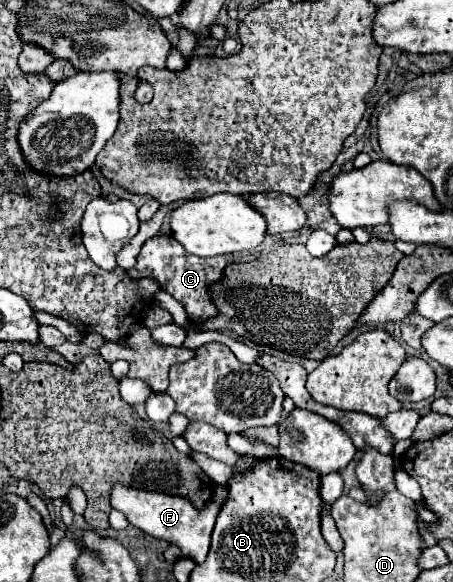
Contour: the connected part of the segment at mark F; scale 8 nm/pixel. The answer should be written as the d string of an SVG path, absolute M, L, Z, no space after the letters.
M121 483L113 485L113 489L111 489L111 507L121 511L131 525L135 525L137 529L141 529L147 535L153 535L153 537L159 537L159 539L165 539L165 541L177 545L183 551L183 557L189 557L195 563L201 563L207 557L209 543L211 543L211 531L213 531L215 519L221 511L221 505L229 499L229 489L217 487L213 499L219 505L213 505L213 501L209 501L209 505L205 505L205 513L197 513L197 509L193 509L191 501L185 501L183 497L149 493L145 489L127 487Z

